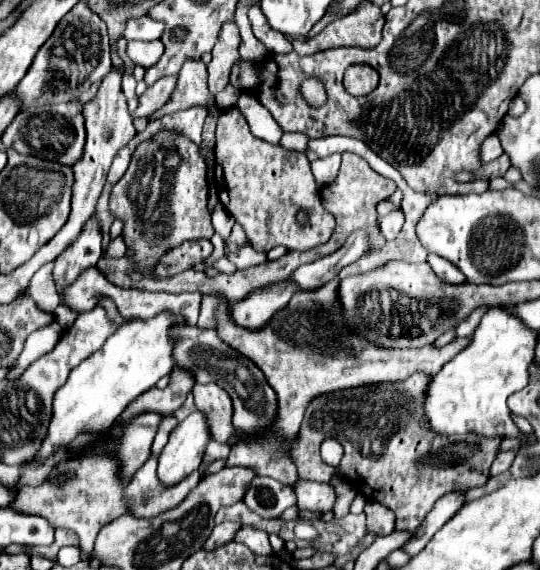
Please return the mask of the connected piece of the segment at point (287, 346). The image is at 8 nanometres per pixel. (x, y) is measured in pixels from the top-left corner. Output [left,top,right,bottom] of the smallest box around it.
[215,278,467,486]

